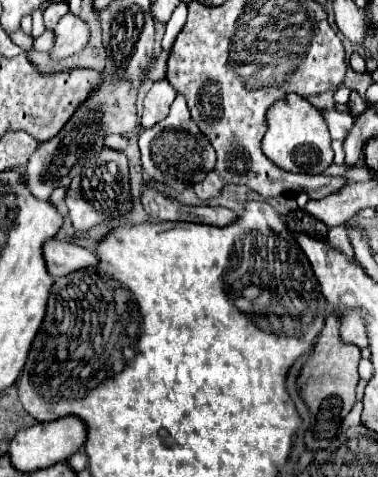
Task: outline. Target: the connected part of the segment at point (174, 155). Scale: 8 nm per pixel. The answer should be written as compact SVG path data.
M182 95L174 99L166 119L162 119L150 129L140 131L140 153L146 175L156 185L172 193L182 193L190 189L196 181L204 181L206 175L216 167L216 151L212 149L200 127L192 123L186 99L182 99Z

